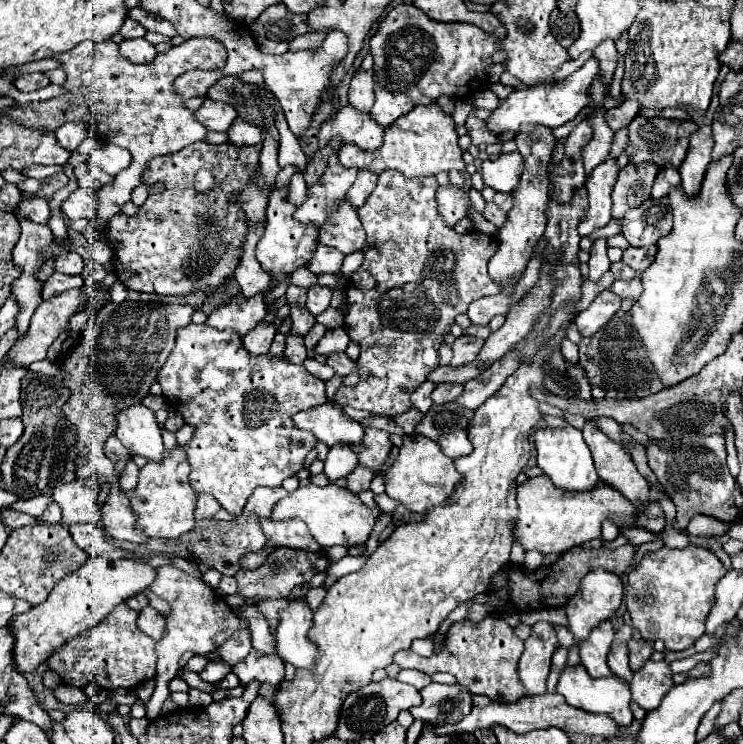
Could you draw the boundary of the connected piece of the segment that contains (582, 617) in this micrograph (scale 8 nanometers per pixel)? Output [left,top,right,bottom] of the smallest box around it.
[566,568,622,642]

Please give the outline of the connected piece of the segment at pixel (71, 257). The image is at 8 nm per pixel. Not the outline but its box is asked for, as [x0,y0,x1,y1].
[54,252,84,274]

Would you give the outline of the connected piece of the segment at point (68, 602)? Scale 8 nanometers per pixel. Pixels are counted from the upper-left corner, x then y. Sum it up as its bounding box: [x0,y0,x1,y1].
[8,550,154,674]

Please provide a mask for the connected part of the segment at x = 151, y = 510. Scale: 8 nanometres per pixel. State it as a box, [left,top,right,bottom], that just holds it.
[130,448,196,538]

